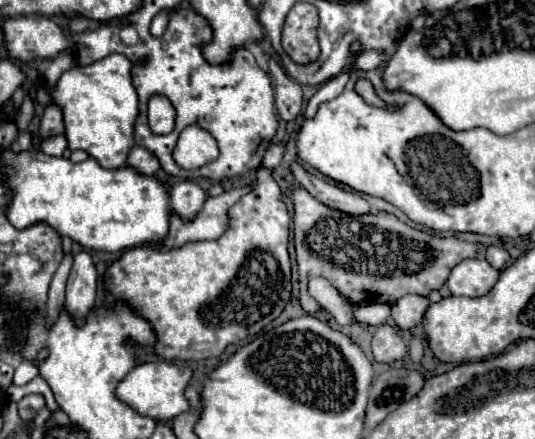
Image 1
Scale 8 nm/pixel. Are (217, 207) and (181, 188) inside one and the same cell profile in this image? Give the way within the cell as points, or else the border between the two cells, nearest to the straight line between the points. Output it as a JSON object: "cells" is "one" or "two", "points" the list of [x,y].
{"cells":"two","points":[[173,213],[176,213],[178,216],[180,216],[180,218],[182,218],[184,222],[191,222],[203,210],[207,197]]}

